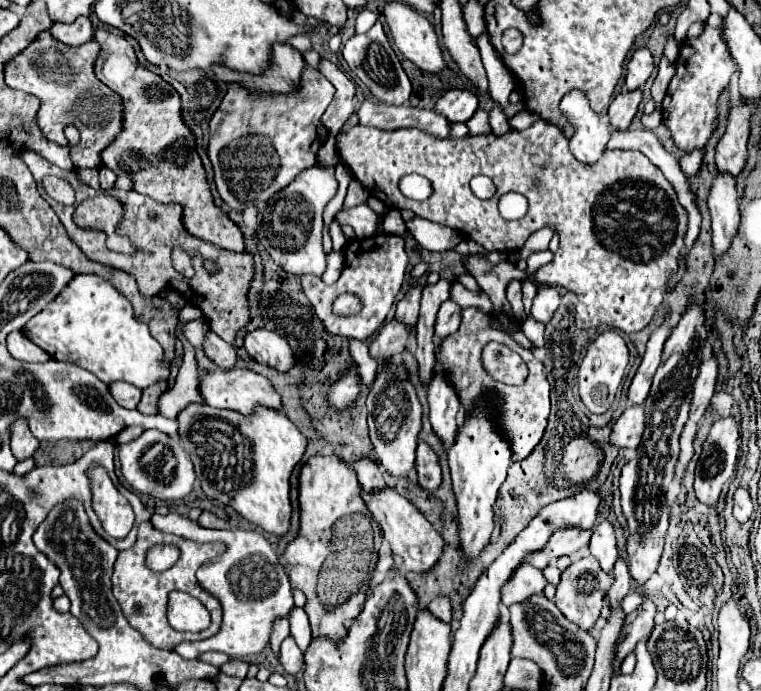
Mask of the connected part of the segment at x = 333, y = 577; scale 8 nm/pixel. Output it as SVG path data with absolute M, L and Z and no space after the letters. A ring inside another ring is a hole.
M336 455L330 457L310 457L298 475L298 503L300 503L300 529L298 535L286 545L282 559L292 565L290 581L306 595L304 611L310 619L312 637L328 639L332 643L342 643L348 633L348 623L352 623L358 613L362 611L362 601L366 599L364 583L370 583L374 573L374 557L378 549L374 545L374 531L372 529L372 513L364 505L358 479L354 469L350 469L342 459Z

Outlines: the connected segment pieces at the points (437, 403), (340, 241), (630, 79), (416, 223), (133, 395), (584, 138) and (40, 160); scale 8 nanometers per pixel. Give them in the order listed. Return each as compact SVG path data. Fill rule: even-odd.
M436 371L434 379L428 385L428 405L430 405L430 423L436 437L450 447L456 441L460 401L456 391L448 385L446 377Z
M334 221L332 225L330 225L330 235L332 235L332 243L334 243L334 251L338 253L338 255L344 255L344 247L346 247L346 237L344 237L344 233L342 233L342 229L340 229L340 225Z
M646 45L638 47L628 63L628 71L626 71L626 87L628 89L638 89L646 83L646 79L652 75L654 71L654 59L652 53Z
M414 217L412 221L408 221L406 227L414 235L414 239L420 243L420 247L428 251L448 251L462 241L462 235L456 233L454 229L430 223L420 217Z
M122 381L108 385L108 389L110 389L110 395L116 399L116 403L126 407L126 409L136 409L140 395L142 395L142 391L138 387L134 387L130 383L122 383Z
M574 89L560 101L560 111L572 123L574 135L568 141L568 149L578 161L594 163L602 157L610 139L610 125L600 121L600 115L590 109L586 93Z
M24 149L20 153L20 157L28 165L28 169L32 171L36 183L40 183L44 175L56 175L56 177L62 177L62 179L68 179L68 181L78 181L76 175L74 175L74 171L64 171L64 169L52 165L50 161L46 161L40 153L34 153L32 149Z

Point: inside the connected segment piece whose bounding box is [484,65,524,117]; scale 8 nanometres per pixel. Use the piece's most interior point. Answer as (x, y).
(501, 85)

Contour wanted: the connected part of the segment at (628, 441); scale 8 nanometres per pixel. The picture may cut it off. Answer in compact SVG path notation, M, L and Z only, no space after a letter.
M628 407L612 427L610 443L614 445L638 445L642 441L644 429L644 413L642 407Z

